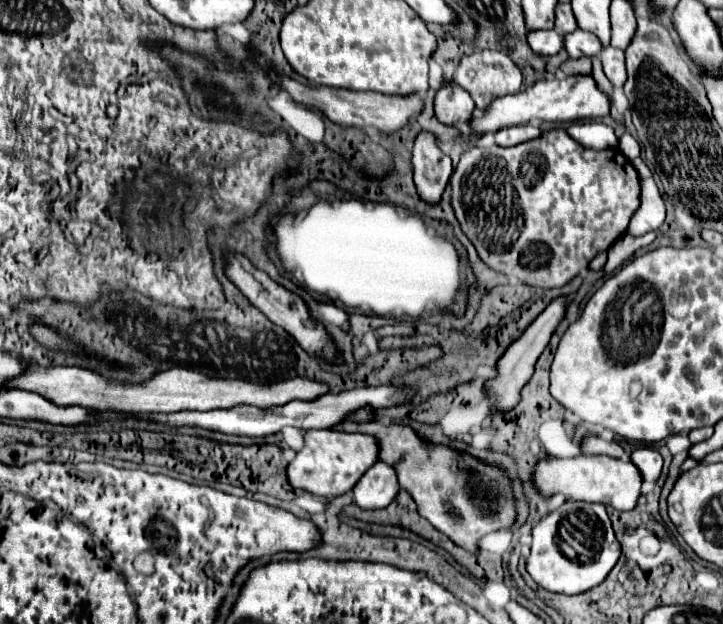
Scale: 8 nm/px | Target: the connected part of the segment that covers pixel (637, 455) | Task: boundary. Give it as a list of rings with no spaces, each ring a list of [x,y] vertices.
[[[636,449],[632,453],[632,463],[638,467],[642,481],[656,481],[662,471],[662,457],[654,449]]]

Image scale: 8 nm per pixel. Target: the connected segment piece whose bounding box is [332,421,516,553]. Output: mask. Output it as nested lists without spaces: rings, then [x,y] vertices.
[[[344,421],[332,429],[374,435],[378,441],[378,459],[394,467],[400,487],[414,497],[418,513],[438,531],[448,535],[458,547],[474,553],[478,549],[476,541],[482,535],[514,523],[516,511],[510,479],[500,469],[488,467],[468,453],[456,453],[444,445],[430,445],[422,441],[408,425],[400,423]]]

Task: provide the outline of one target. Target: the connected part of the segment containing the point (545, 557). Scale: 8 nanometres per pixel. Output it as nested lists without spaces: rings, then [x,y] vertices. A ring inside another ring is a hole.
[[[568,501],[554,513],[546,515],[532,529],[532,551],[526,561],[530,577],[552,593],[578,595],[600,585],[620,557],[620,547],[612,531],[606,507],[600,503]]]

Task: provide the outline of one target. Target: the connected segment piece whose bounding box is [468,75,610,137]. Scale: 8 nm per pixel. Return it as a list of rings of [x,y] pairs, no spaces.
[[[562,77],[562,79],[542,79],[534,83],[530,89],[522,89],[514,95],[504,95],[494,99],[480,119],[470,119],[470,137],[482,137],[486,133],[496,133],[500,129],[512,125],[526,125],[526,123],[542,123],[542,121],[582,121],[582,119],[598,119],[610,113],[610,99],[596,87],[592,77]]]

